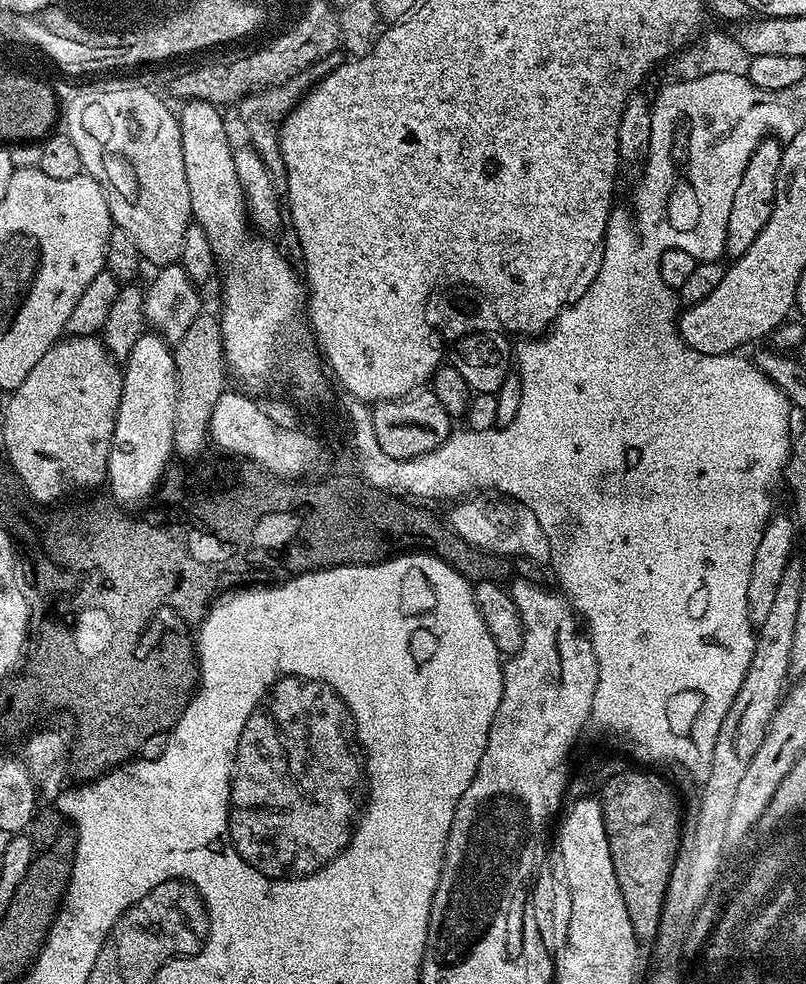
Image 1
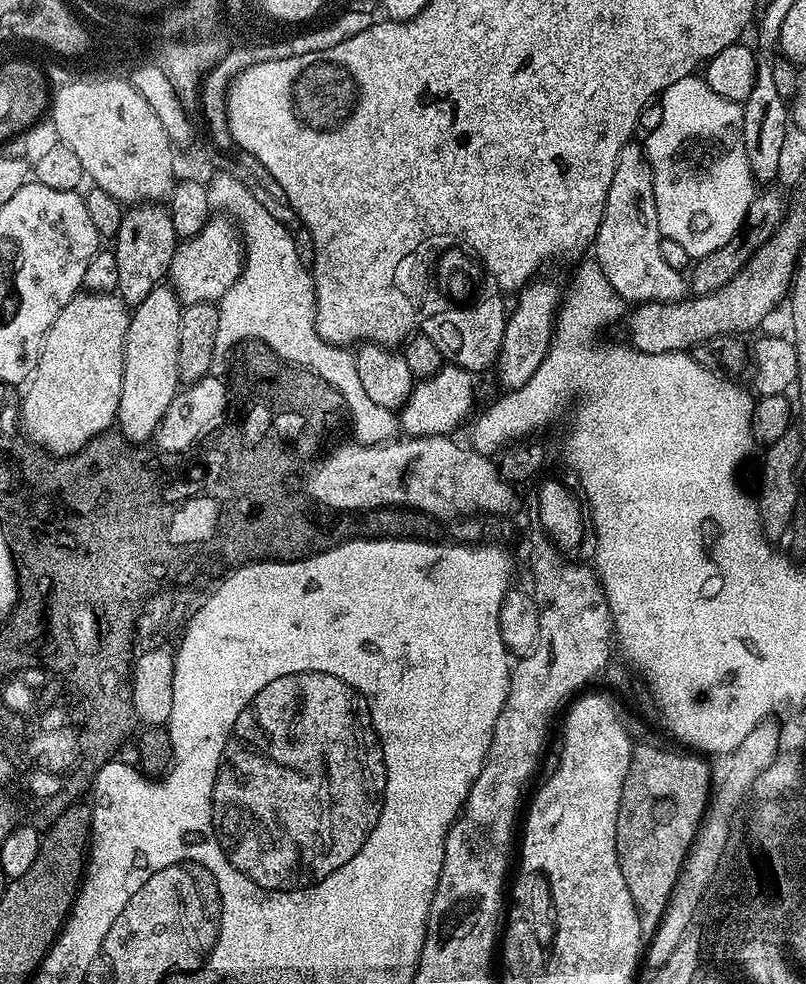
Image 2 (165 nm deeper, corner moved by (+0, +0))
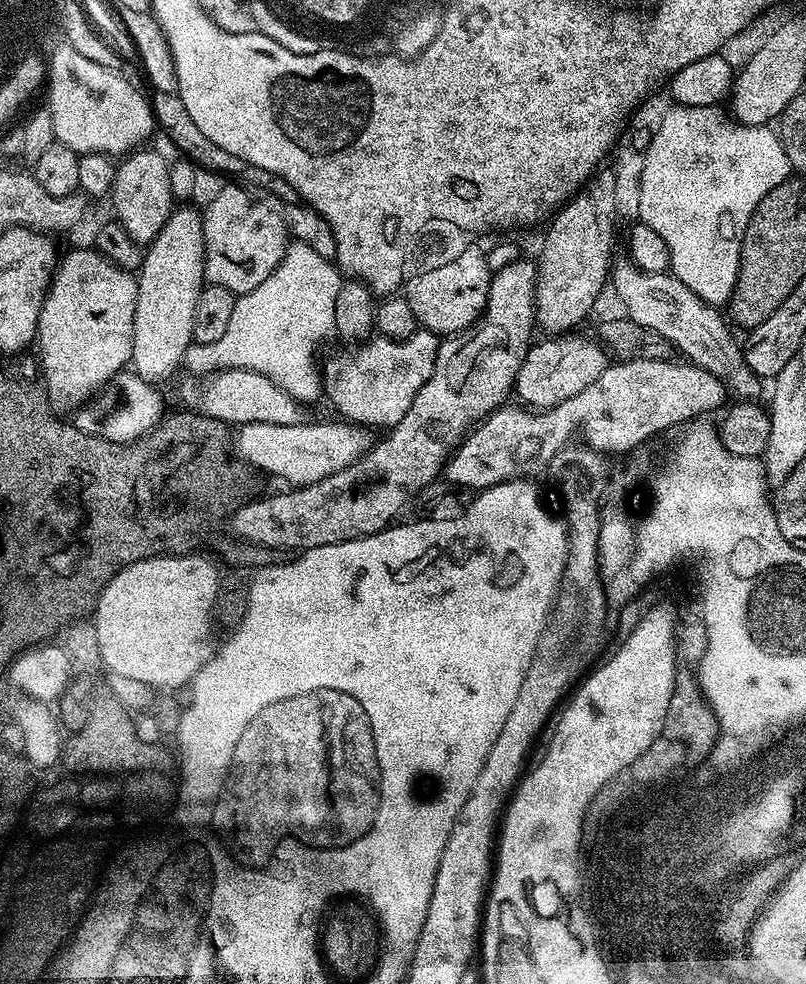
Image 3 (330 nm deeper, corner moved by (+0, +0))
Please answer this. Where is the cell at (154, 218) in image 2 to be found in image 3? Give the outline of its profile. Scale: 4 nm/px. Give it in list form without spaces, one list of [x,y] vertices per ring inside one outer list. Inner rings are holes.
[[[141,146],[127,153],[117,163],[114,186],[110,193],[110,201],[116,207],[115,223],[121,224],[126,234],[130,234],[130,238],[134,238],[134,242],[141,246],[151,244],[174,207],[168,173],[169,161],[164,160],[162,153],[148,147]]]

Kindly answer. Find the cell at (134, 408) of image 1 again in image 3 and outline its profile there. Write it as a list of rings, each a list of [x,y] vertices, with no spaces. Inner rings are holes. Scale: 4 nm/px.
[[[173,207],[166,218],[166,224],[147,245],[144,261],[140,263],[136,285],[138,302],[134,306],[134,338],[132,339],[131,367],[136,375],[149,382],[160,382],[184,363],[186,350],[194,343],[194,306],[198,306],[198,294],[204,289],[204,218],[199,207]]]

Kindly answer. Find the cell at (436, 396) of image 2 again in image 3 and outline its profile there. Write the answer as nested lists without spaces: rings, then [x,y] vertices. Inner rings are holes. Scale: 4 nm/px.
[[[417,327],[414,334],[404,340],[392,340],[388,336],[379,334],[349,347],[348,353],[340,352],[322,364],[322,389],[330,399],[336,403],[336,408],[341,412],[341,417],[349,421],[359,421],[361,425],[388,424],[395,426],[398,421],[410,410],[410,402],[414,402],[414,394],[422,390],[426,378],[434,370],[434,362],[438,354],[441,337],[431,332],[428,328]]]

